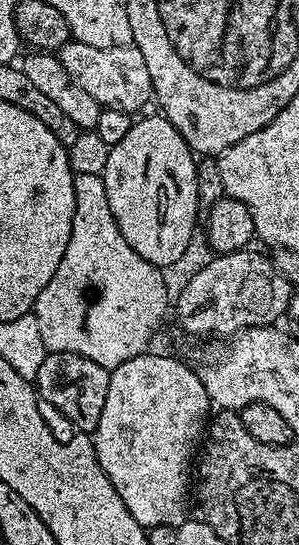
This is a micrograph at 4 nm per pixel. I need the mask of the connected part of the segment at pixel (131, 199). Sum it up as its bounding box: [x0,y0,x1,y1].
[103,116,198,267]

